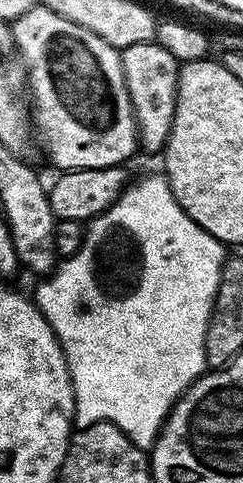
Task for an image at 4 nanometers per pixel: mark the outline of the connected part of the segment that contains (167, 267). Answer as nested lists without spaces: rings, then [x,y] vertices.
[[[162,174],[147,175],[128,185],[119,194],[119,199],[109,209],[86,224],[81,241],[81,249],[73,253],[73,257],[62,260],[49,277],[42,280],[43,283],[33,294],[33,302],[39,306],[39,312],[49,321],[53,333],[59,339],[61,349],[65,353],[65,361],[69,369],[69,377],[75,394],[75,418],[76,428],[88,427],[94,423],[111,423],[117,429],[121,429],[143,451],[150,452],[155,439],[159,436],[159,430],[163,428],[167,414],[175,402],[185,394],[187,388],[204,374],[207,362],[205,361],[205,333],[211,320],[211,311],[215,308],[215,294],[219,288],[219,278],[223,272],[225,262],[224,244],[218,243],[197,221],[193,221],[181,209],[181,205],[173,197],[171,187]]]

